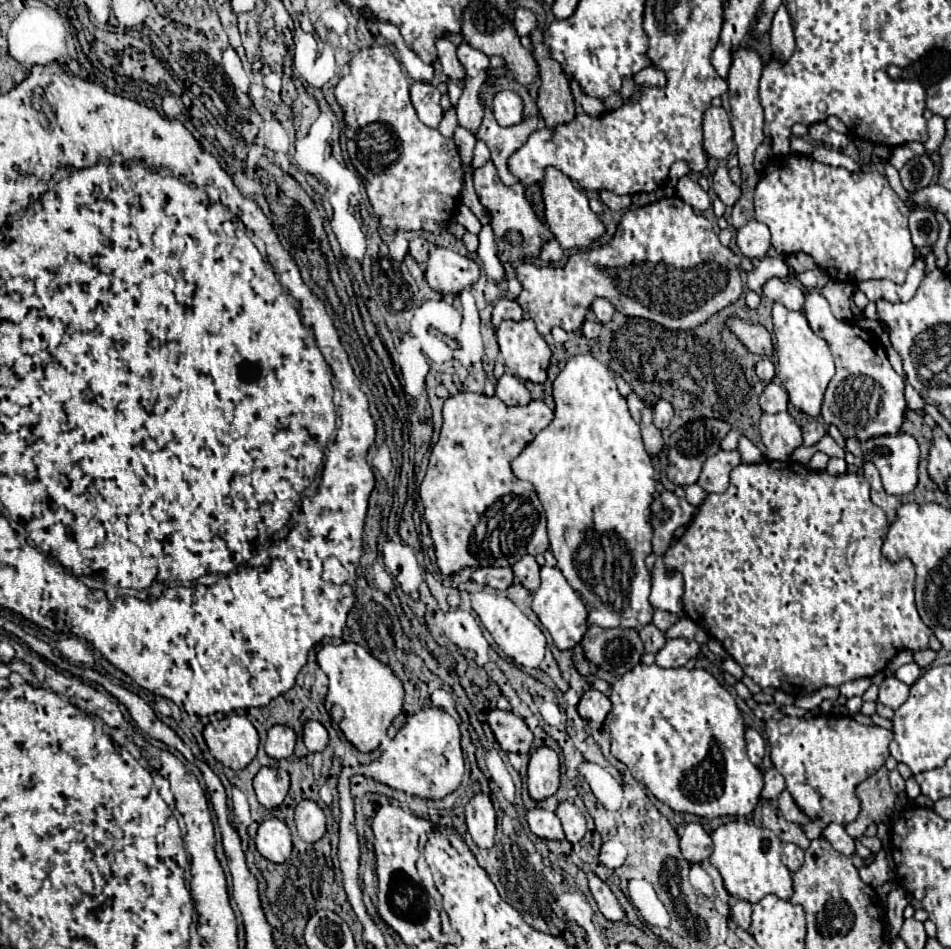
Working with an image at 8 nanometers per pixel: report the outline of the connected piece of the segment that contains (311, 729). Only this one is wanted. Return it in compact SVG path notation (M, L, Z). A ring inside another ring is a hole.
M309 720L309 722L305 722L305 726L303 726L303 742L305 742L305 748L307 748L309 752L323 752L323 750L327 748L329 734L327 734L327 730L323 728L321 722Z

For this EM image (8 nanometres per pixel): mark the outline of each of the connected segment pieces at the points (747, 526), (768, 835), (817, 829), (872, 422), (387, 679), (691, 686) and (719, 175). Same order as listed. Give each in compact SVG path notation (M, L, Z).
M793 460L787 462L759 462L759 464L739 464L731 472L731 484L723 494L709 494L705 502L699 506L693 522L687 526L687 532L671 544L665 554L665 564L679 570L685 580L685 594L683 594L683 610L693 622L701 622L701 628L711 636L715 636L723 648L741 664L745 674L757 682L761 688L777 688L791 696L805 696L811 694L815 688L821 686L841 686L849 680L857 680L863 676L873 676L883 670L889 660L903 648L919 650L927 648L931 630L921 622L919 612L915 608L913 598L913 582L915 582L915 568L911 562L903 560L891 564L883 554L881 546L889 530L887 516L883 510L871 502L869 498L869 482L857 474L843 474L831 476L825 472L813 472Z
M729 822L725 826L719 826L711 834L711 838L713 838L713 854L709 860L719 870L723 886L733 898L755 904L767 894L773 894L781 900L789 900L793 896L791 872L781 862L783 844L773 830L753 826L747 822Z
M821 714L809 718L781 718L765 724L765 734L771 746L771 762L785 778L787 790L799 804L799 808L815 818L805 826L809 840L819 838L823 826L829 822L847 824L859 814L859 800L855 798L855 786L867 780L889 758L891 730L881 726L863 726L851 716Z
M815 290L807 292L805 316L811 330L821 336L835 358L837 374L827 386L823 400L823 420L827 424L835 424L843 438L857 438L859 442L867 442L877 436L895 436L901 430L903 416L907 410L907 400L903 392L901 376L891 368L885 348L881 342L869 332L859 328L853 322L841 322L831 314L829 302Z
M353 642L343 644L325 644L317 652L317 662L321 670L329 678L329 692L327 702L339 704L345 712L343 720L339 722L341 732L345 738L361 752L373 752L379 748L383 736L387 734L395 716L401 714L405 690L395 678L393 670L383 666L377 658L373 658L365 648Z
M639 662L613 684L611 712L607 716L611 732L611 754L621 760L633 778L675 812L691 812L705 820L719 816L749 816L759 802L763 774L751 764L745 750L745 722L735 698L707 670L661 668Z
M717 168L715 170L715 174L713 174L713 190L723 200L725 206L733 206L741 196L741 188L731 182L731 178L727 174L727 168Z

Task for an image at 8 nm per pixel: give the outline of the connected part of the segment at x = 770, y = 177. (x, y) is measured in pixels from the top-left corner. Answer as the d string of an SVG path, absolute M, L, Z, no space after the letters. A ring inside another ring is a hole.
M789 154L785 158L773 158L755 188L755 220L763 222L771 230L771 246L777 254L787 256L795 252L809 254L815 264L833 280L863 282L863 280L891 280L895 284L905 282L909 266L915 262L915 246L907 228L909 208L893 192L887 178L877 172L853 174L845 168L833 168L817 162L809 156Z

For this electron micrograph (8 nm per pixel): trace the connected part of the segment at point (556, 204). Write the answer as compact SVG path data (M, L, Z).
M547 166L541 194L543 194L543 204L545 204L545 222L563 248L587 248L605 232L603 222L589 208L589 198L581 190L577 190L563 172Z

